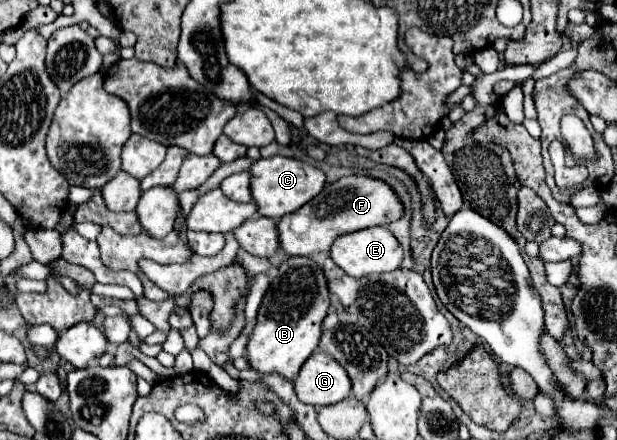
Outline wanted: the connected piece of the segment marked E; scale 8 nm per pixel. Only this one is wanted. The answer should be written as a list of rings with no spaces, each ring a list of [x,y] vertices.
[[[373,226],[367,230],[357,230],[351,234],[343,234],[335,238],[331,246],[331,260],[349,276],[361,278],[365,274],[381,274],[381,272],[393,272],[401,266],[403,260],[403,248],[399,246],[397,238],[391,234],[385,226]]]

